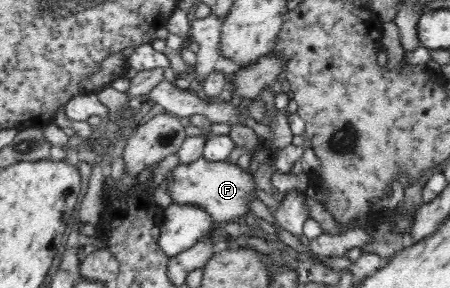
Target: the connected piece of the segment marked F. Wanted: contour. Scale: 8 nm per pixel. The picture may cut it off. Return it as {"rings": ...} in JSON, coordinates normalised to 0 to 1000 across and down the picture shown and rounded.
{"rings":[[[453,549],[429,566],[398,569],[376,587],[369,618],[369,667],[378,681],[378,705],[396,712],[427,712],[462,736],[478,774],[520,767],[551,740],[551,698],[564,691],[564,642],[556,597],[542,597],[524,573],[509,573],[500,559],[469,566]]]}

